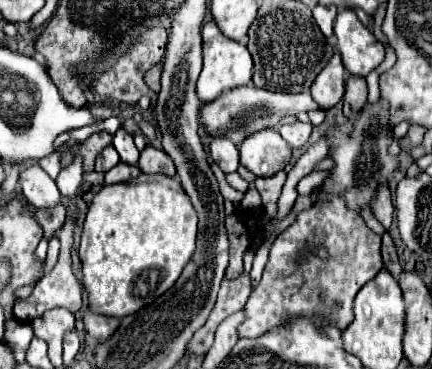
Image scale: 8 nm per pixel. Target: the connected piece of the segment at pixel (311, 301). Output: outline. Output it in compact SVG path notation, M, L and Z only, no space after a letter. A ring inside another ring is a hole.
M326 200L324 206L316 202L310 210L300 212L298 220L274 240L262 280L244 306L246 320L240 324L240 336L256 338L268 332L268 328L276 328L278 322L286 322L288 316L318 314L334 320L344 330L354 318L354 296L380 268L380 236L374 234L356 212L344 208L342 200ZM308 244L324 244L330 258L318 260L308 256L304 262L298 262L298 254L304 252Z

